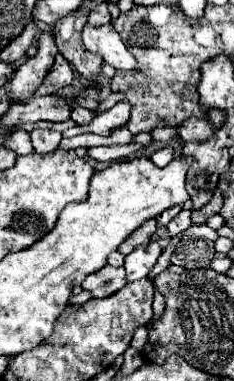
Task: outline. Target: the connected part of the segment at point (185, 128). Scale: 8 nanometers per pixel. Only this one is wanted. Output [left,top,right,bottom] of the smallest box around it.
[179,118,213,142]

